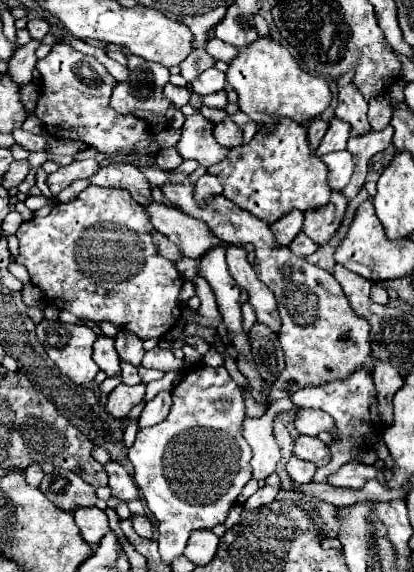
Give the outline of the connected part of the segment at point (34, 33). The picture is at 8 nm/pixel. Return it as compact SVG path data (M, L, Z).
M30 20L26 28L28 28L30 36L36 38L36 40L42 40L48 34L48 30L50 30L50 26L48 26L46 20Z

